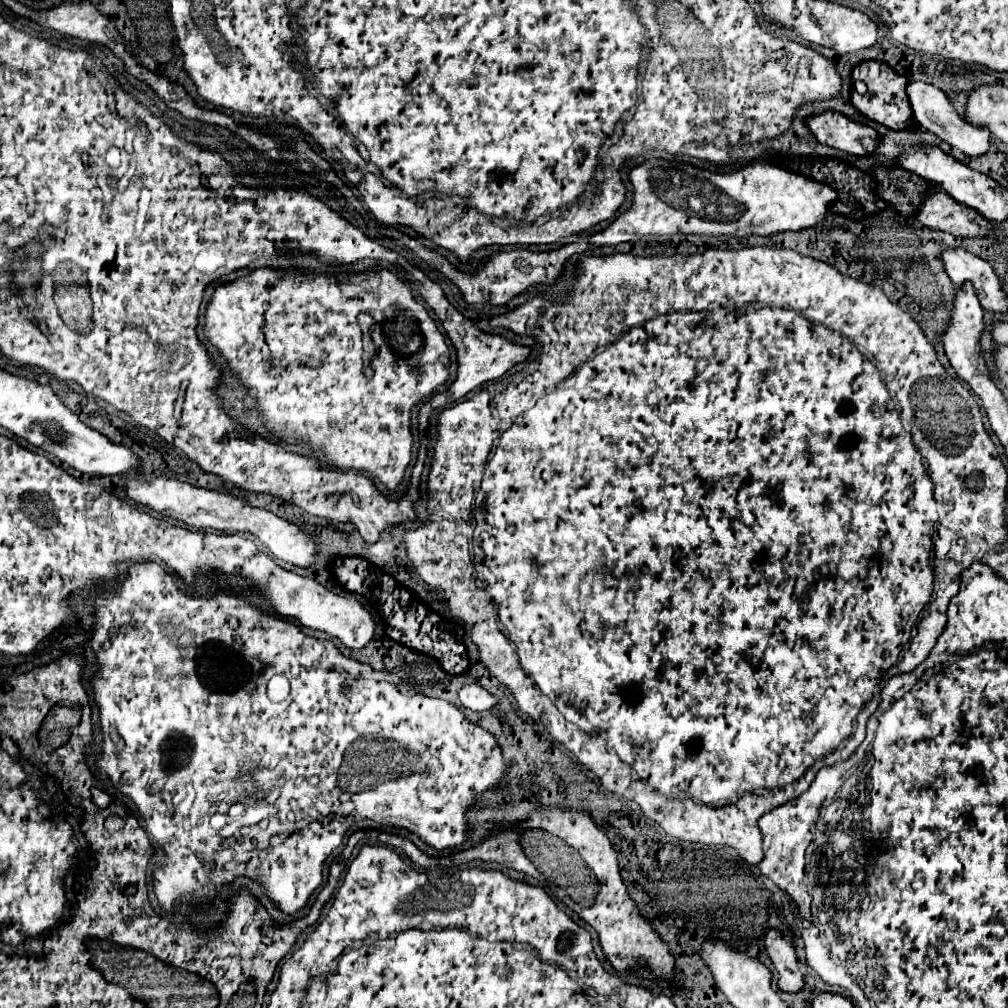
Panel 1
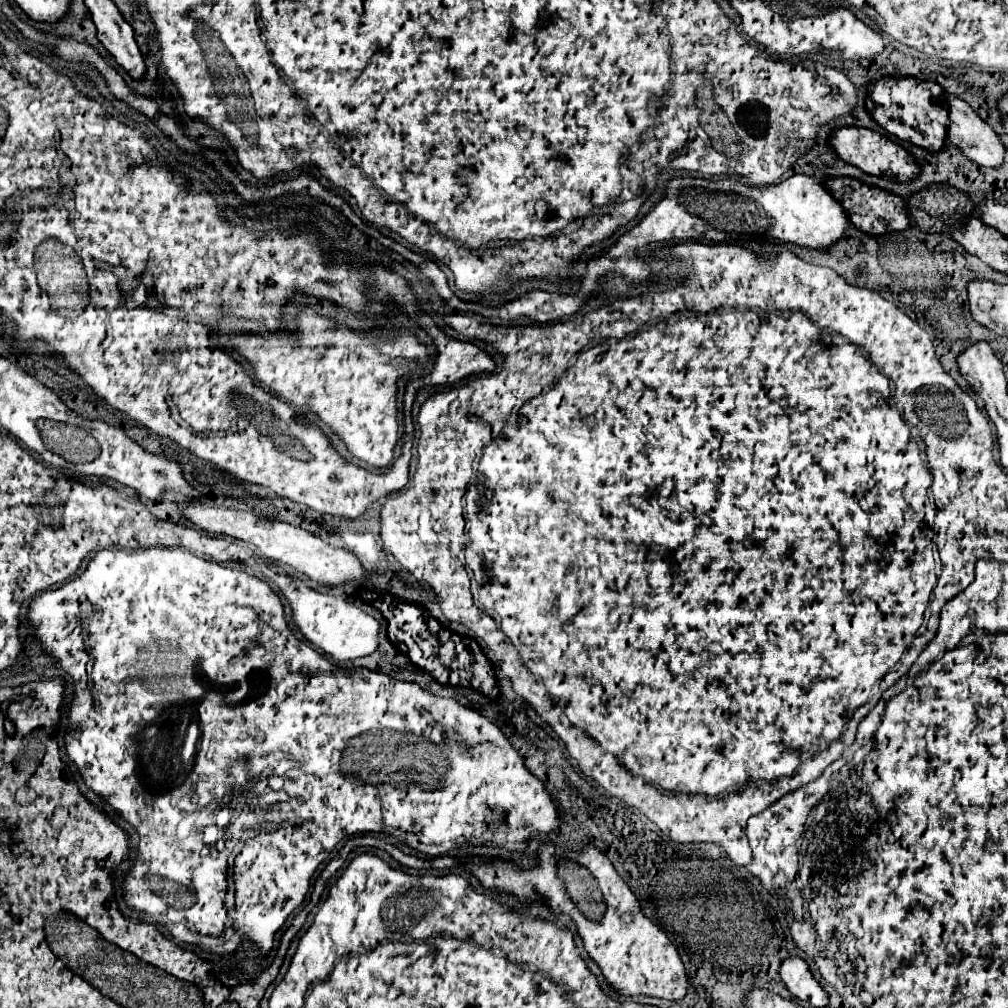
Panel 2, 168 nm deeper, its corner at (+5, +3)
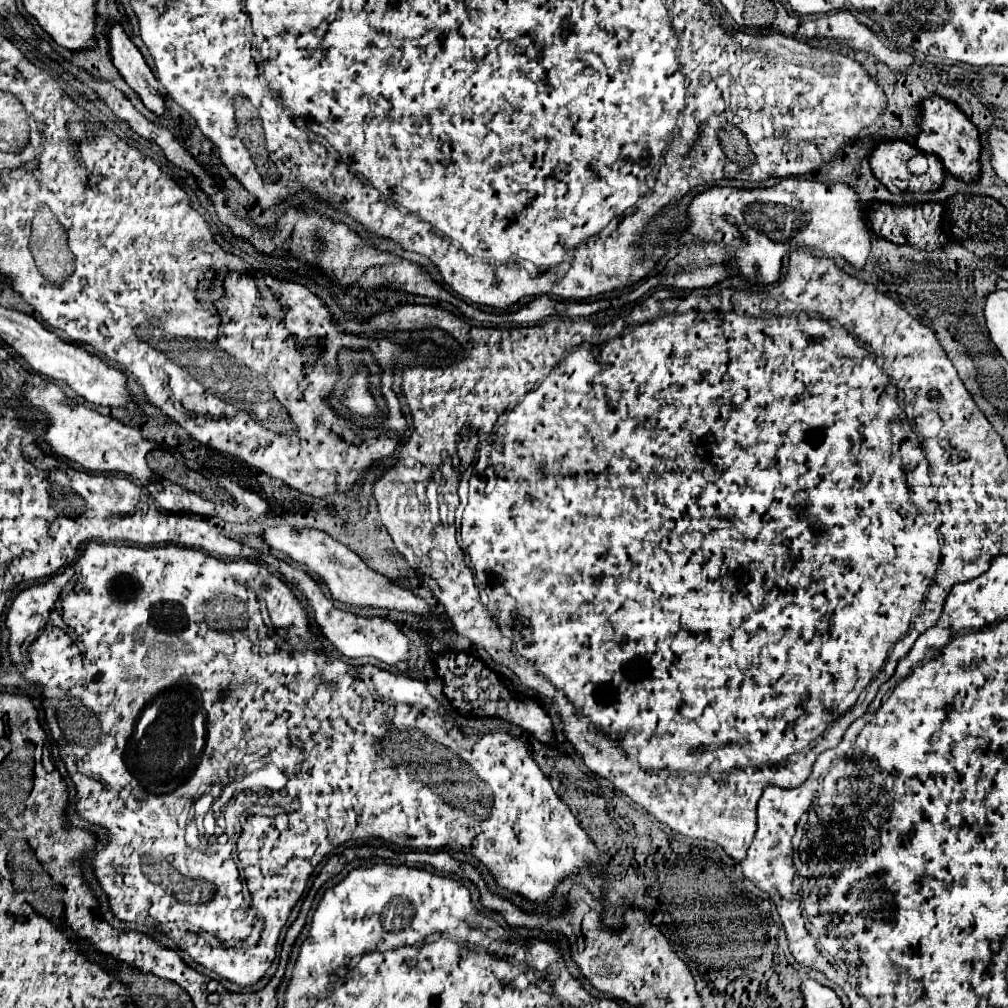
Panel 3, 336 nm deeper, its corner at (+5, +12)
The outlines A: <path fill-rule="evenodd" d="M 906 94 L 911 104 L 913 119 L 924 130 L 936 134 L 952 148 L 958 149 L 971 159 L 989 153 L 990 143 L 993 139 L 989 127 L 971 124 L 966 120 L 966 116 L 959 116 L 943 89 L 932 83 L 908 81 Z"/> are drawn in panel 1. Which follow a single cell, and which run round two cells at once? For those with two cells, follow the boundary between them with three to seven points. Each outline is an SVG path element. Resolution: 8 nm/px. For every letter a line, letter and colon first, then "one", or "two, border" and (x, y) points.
A: one

